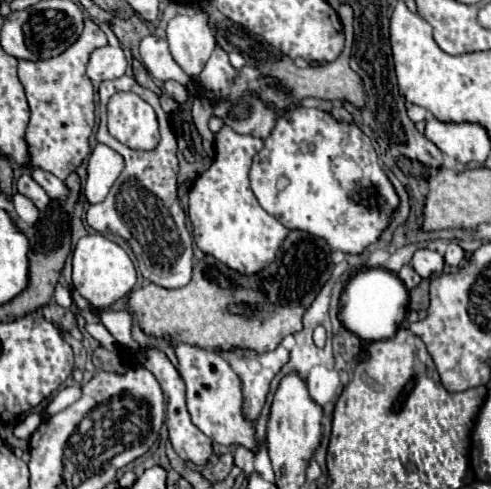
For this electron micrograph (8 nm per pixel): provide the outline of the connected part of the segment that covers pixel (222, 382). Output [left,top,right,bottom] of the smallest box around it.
[173,341,255,449]

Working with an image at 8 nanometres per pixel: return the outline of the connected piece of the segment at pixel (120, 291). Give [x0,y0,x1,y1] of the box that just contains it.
[73,233,137,309]

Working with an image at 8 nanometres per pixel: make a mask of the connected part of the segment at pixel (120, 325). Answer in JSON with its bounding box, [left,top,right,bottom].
[101,311,137,349]

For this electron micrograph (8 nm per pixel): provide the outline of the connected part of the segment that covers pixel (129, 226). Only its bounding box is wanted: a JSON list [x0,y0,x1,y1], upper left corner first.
[87,75,193,289]

